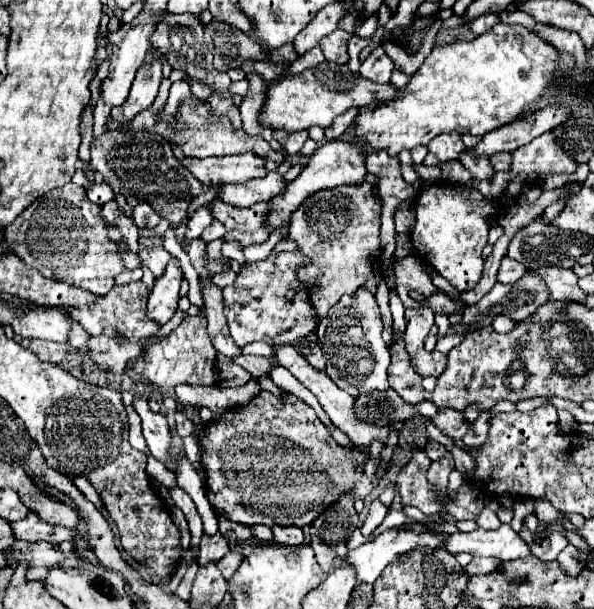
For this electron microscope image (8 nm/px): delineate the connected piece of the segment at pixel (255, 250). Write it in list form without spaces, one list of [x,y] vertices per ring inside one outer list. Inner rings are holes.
[[[278,230],[272,231],[270,237],[262,244],[253,244],[244,247],[243,253],[247,261],[255,262],[268,257],[270,252],[281,241],[282,233]]]

